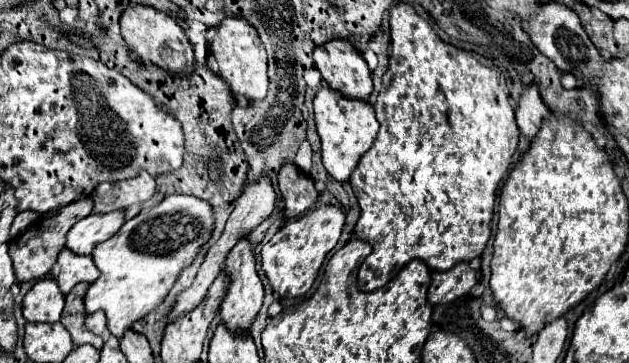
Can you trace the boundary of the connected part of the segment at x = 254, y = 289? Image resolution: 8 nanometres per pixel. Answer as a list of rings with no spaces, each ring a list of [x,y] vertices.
[[[243,238],[243,242],[237,242],[231,248],[231,254],[227,254],[227,258],[225,258],[223,272],[229,278],[229,286],[221,300],[219,316],[229,330],[249,330],[255,314],[259,312],[259,308],[263,304],[263,284],[255,270],[255,256],[253,256],[253,246],[251,246],[249,238]]]

